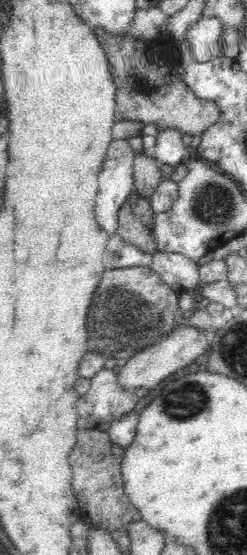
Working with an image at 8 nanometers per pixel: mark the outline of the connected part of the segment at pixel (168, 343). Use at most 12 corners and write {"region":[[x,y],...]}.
{"region":[[177,325],[116,374],[128,390],[153,389],[203,357],[210,330]]}

